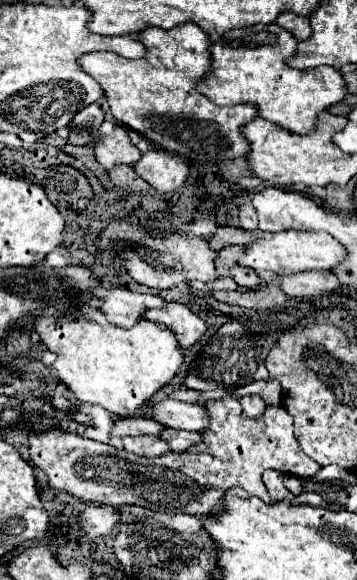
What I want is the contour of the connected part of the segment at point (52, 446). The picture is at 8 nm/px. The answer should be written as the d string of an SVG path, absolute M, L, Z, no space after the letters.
M223 396L217 400L209 400L203 404L209 414L209 426L201 432L201 442L197 446L191 446L189 450L177 454L177 452L167 452L157 458L143 458L135 454L125 454L125 450L113 448L103 442L79 438L77 434L59 430L59 428L47 428L43 432L29 430L29 454L35 466L39 466L47 476L49 484L53 488L65 490L81 500L91 500L97 504L135 504L143 506L147 510L159 510L167 514L193 514L197 518L207 516L221 504L221 492L225 488L241 486L249 494L267 500L269 504L269 494L267 488L261 484L261 474L269 468L279 470L281 474L301 474L301 476L313 476L319 472L319 464L315 460L309 460L305 452L301 452L295 436L293 436L293 418L283 406L271 406L267 408L261 416L249 418L245 416L239 400L231 396Z

